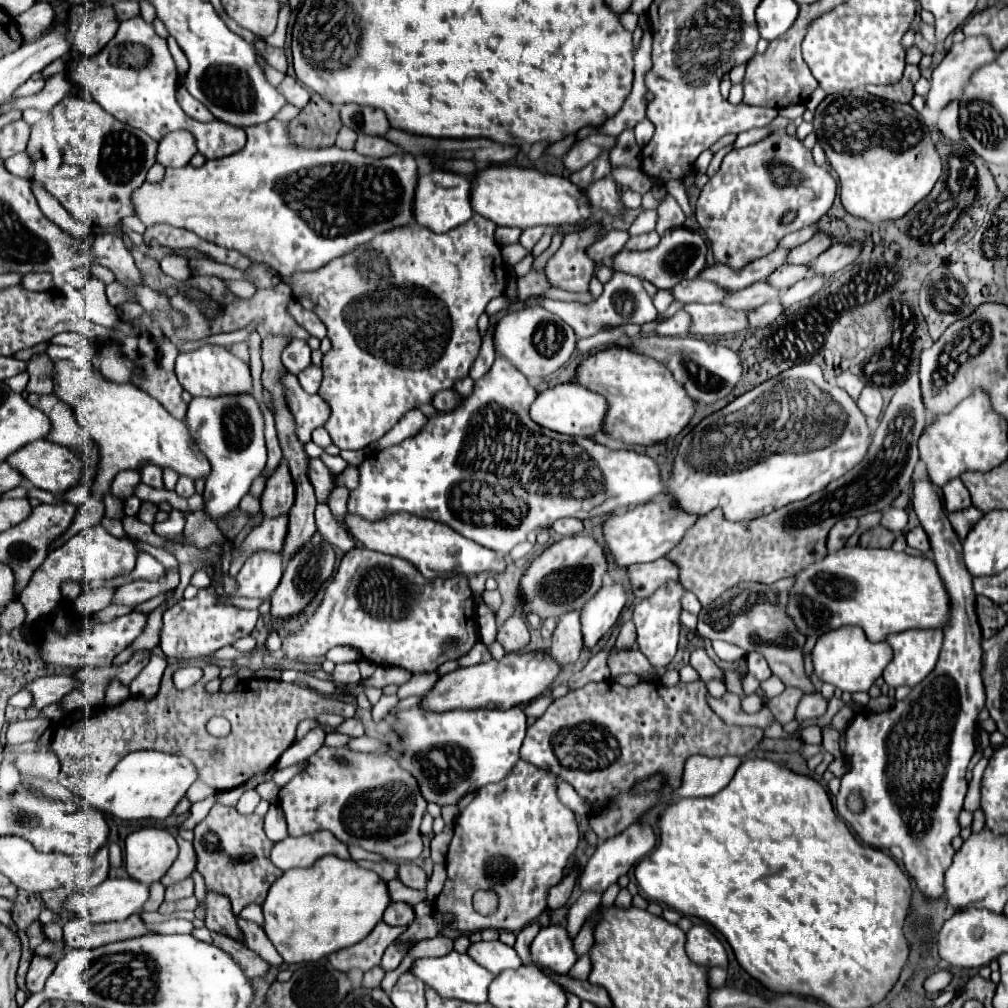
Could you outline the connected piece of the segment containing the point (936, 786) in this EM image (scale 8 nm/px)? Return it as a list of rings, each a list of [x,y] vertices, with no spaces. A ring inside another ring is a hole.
[[[919,476],[913,482],[913,510],[929,536],[933,560],[949,594],[949,620],[943,630],[943,648],[937,666],[933,672],[911,688],[909,696],[895,702],[891,710],[871,712],[863,710],[855,714],[851,726],[845,732],[845,760],[849,764],[849,772],[841,778],[841,790],[835,796],[839,816],[855,830],[859,840],[867,846],[875,846],[875,842],[897,844],[903,850],[903,864],[909,876],[913,878],[917,890],[925,900],[939,900],[945,892],[943,874],[951,866],[955,850],[951,840],[959,834],[959,812],[963,810],[963,798],[967,792],[965,772],[975,754],[973,732],[977,726],[977,714],[985,706],[985,690],[981,680],[981,628],[975,616],[975,592],[971,586],[971,574],[963,566],[961,542],[951,528],[947,514],[943,512],[941,498],[927,476]],[[851,788],[859,788],[865,798],[865,810],[861,814],[851,814],[845,806],[847,794]]]

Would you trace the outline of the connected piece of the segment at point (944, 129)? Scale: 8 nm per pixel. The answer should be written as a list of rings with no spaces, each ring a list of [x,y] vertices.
[[[951,102],[945,110],[941,110],[939,114],[939,132],[951,140],[951,142],[959,142],[961,134],[959,134],[959,102]]]

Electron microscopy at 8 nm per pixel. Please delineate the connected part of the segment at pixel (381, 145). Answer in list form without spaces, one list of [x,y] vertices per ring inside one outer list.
[[[359,134],[357,142],[355,142],[355,150],[363,156],[373,156],[373,158],[385,158],[397,152],[397,146],[381,136],[365,136]]]

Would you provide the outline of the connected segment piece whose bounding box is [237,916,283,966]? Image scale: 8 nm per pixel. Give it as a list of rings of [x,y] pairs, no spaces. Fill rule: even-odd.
[[[237,916],[237,926],[239,926],[241,934],[243,934],[243,942],[251,950],[255,950],[259,956],[263,956],[271,966],[281,966],[283,964],[283,958],[275,952],[273,944],[269,942],[269,938],[265,936],[265,932],[263,932],[263,928],[259,924],[247,922],[245,918]]]

